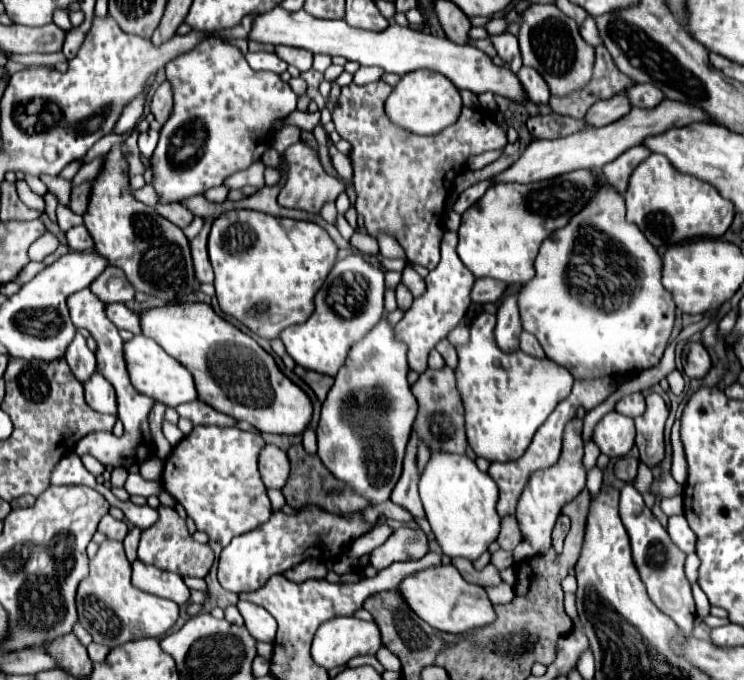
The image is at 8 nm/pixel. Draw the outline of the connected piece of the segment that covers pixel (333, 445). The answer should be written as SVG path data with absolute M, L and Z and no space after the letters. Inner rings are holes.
M381 320L371 334L367 334L361 342L357 342L343 368L335 376L335 384L329 390L323 406L321 406L321 420L317 426L317 444L319 444L319 458L323 464L329 468L329 472L345 480L349 486L353 486L361 496L371 500L371 504L379 504L383 500L389 500L391 490L395 488L401 468L403 468L403 456L405 456L405 446L411 436L411 426L417 414L417 400L409 390L407 382L407 346L403 342L395 340L393 326L387 324L387 320ZM367 396L375 396L377 404L371 404ZM363 404L369 406L369 412L363 414Z

